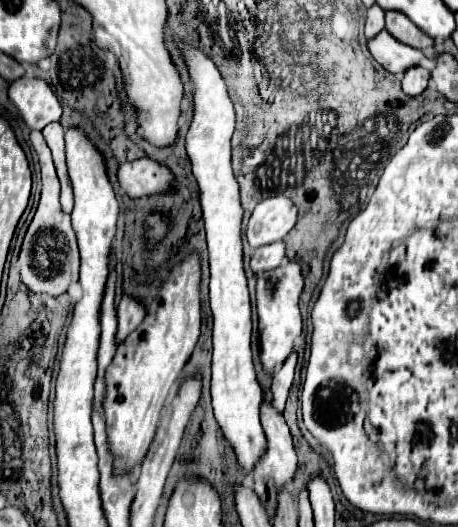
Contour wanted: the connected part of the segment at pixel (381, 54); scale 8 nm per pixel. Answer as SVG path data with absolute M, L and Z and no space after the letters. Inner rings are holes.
M383 30L383 32L379 32L379 36L367 40L367 48L369 48L371 56L391 74L403 74L407 68L417 66L419 60L423 58L421 50L401 44L387 30Z

